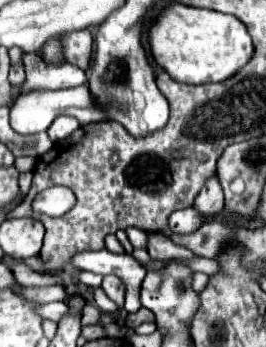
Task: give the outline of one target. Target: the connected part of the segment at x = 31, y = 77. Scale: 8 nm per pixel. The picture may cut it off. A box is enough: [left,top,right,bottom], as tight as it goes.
[21,54,86,91]

